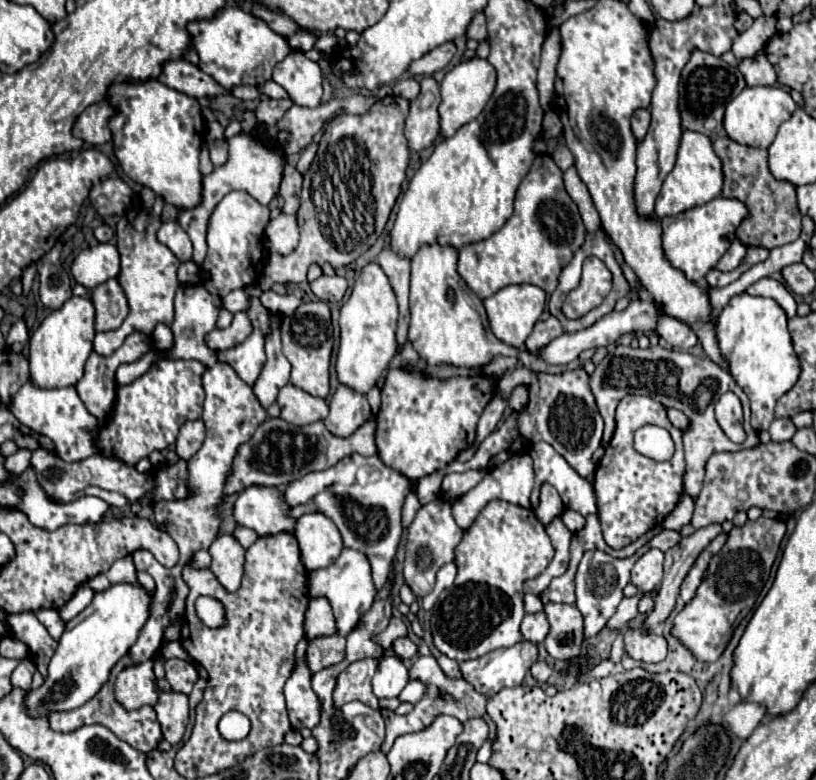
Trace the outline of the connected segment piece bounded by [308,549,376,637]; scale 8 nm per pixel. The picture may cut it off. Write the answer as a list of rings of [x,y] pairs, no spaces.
[[[342,549],[340,557],[324,569],[316,569],[308,573],[308,591],[310,597],[326,597],[334,617],[336,617],[336,633],[346,637],[350,633],[350,629],[354,629],[354,625],[358,623],[358,619],[362,617],[362,613],[366,613],[366,609],[370,609],[374,597],[376,597],[376,589],[370,577],[370,563],[366,561],[364,553],[358,553],[354,549]]]

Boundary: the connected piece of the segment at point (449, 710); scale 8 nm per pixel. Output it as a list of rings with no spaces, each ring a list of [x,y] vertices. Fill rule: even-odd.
[[[432,655],[428,657],[418,657],[416,663],[410,667],[410,679],[420,679],[420,681],[426,681],[428,685],[428,691],[424,695],[422,701],[418,701],[414,705],[414,711],[408,713],[408,715],[396,715],[392,711],[386,711],[386,709],[380,709],[382,717],[384,717],[384,723],[386,723],[386,739],[380,747],[382,753],[388,753],[390,747],[394,745],[394,741],[400,737],[400,735],[406,735],[406,733],[414,733],[414,731],[420,731],[424,729],[426,725],[430,725],[438,715],[454,715],[458,717],[460,721],[468,721],[472,717],[482,717],[486,713],[486,701],[488,697],[482,697],[482,693],[478,693],[468,681],[464,679],[450,679],[442,673],[442,669],[438,667],[436,659]]]

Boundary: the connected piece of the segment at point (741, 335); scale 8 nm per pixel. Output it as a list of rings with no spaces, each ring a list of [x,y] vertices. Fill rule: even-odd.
[[[740,293],[730,299],[716,321],[716,339],[724,361],[728,363],[728,373],[734,377],[738,387],[748,393],[754,431],[764,431],[774,421],[774,405],[782,393],[790,391],[794,381],[798,381],[800,363],[792,349],[792,339],[786,327],[786,313],[774,301],[766,297],[752,297]]]

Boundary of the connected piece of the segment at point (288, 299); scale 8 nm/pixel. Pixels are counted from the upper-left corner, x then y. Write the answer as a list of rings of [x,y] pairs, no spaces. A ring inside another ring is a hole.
[[[264,291],[260,295],[260,301],[268,311],[272,311],[276,315],[292,315],[296,311],[296,307],[302,303],[298,297],[294,297],[290,293],[280,295],[280,293],[274,293],[274,291]]]

